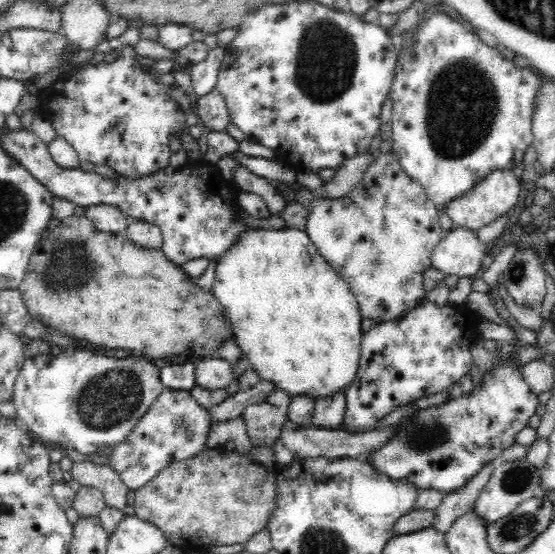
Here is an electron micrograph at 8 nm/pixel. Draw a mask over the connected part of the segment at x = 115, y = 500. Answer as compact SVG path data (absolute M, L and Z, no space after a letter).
M90 460L78 461L73 463L70 472L73 479L78 480L83 486L99 489L103 493L105 505L120 510L127 505L126 494L129 488L118 472L108 464L96 464Z

